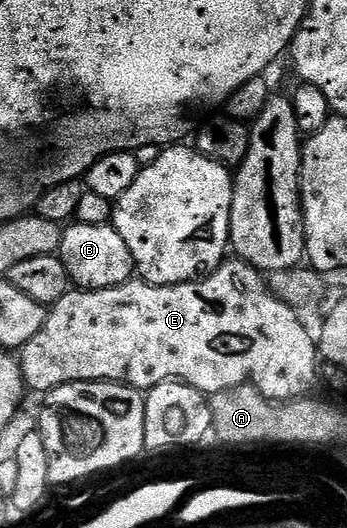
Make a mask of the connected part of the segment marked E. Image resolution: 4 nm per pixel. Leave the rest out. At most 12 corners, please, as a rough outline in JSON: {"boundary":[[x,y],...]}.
{"boundary":[[240,259],[74,288],[20,350],[30,390],[182,381],[310,396],[319,349]]}

